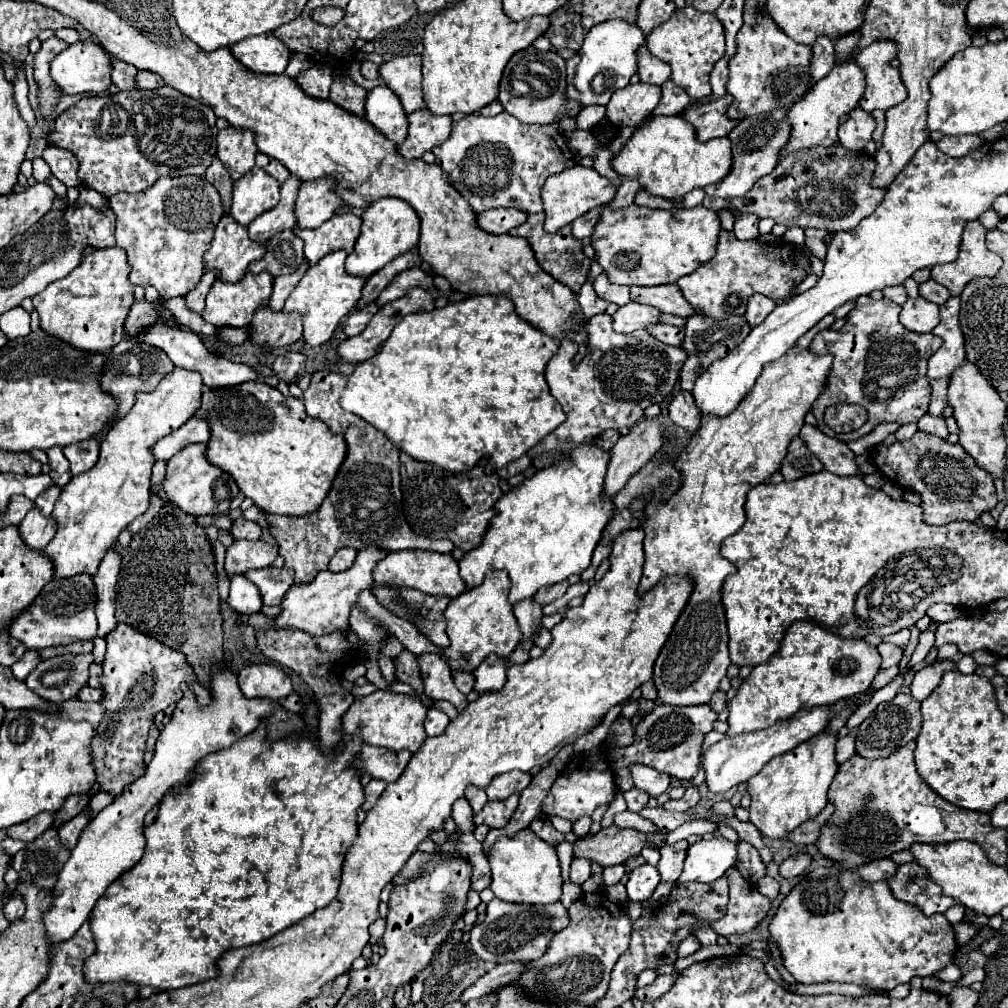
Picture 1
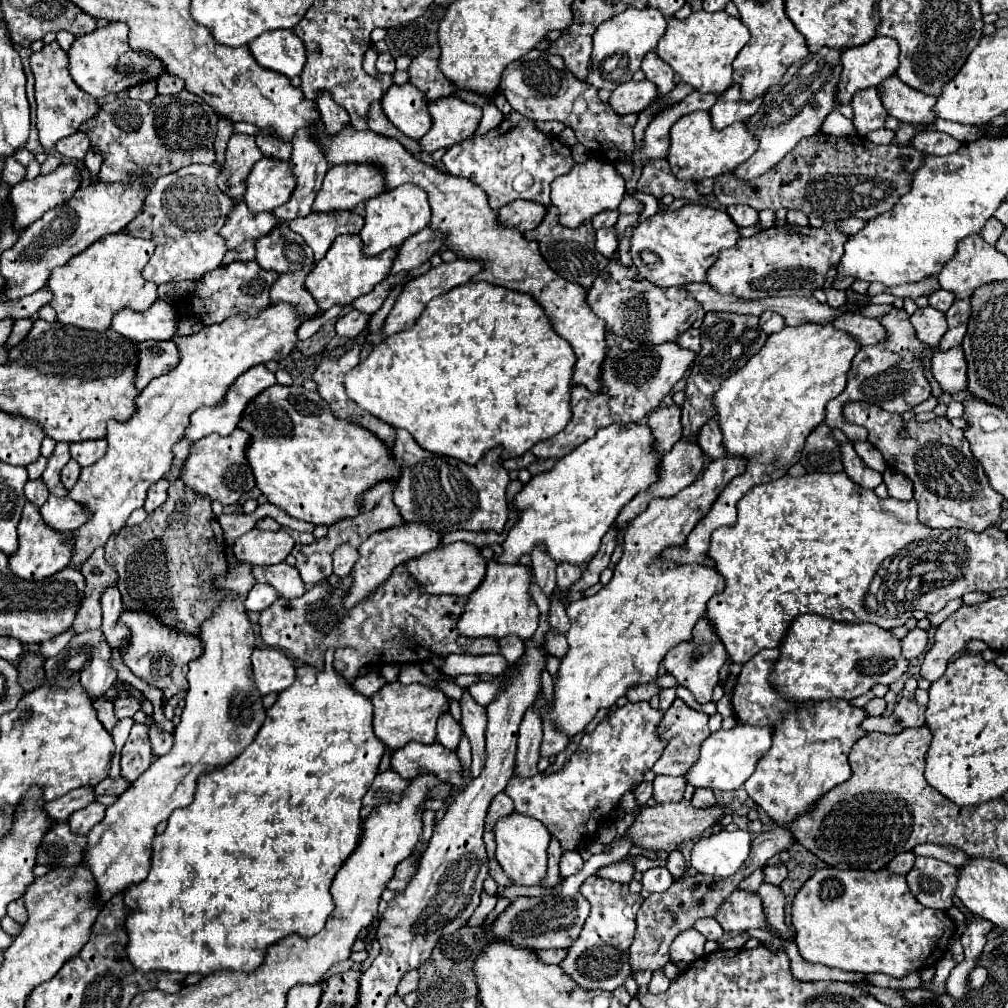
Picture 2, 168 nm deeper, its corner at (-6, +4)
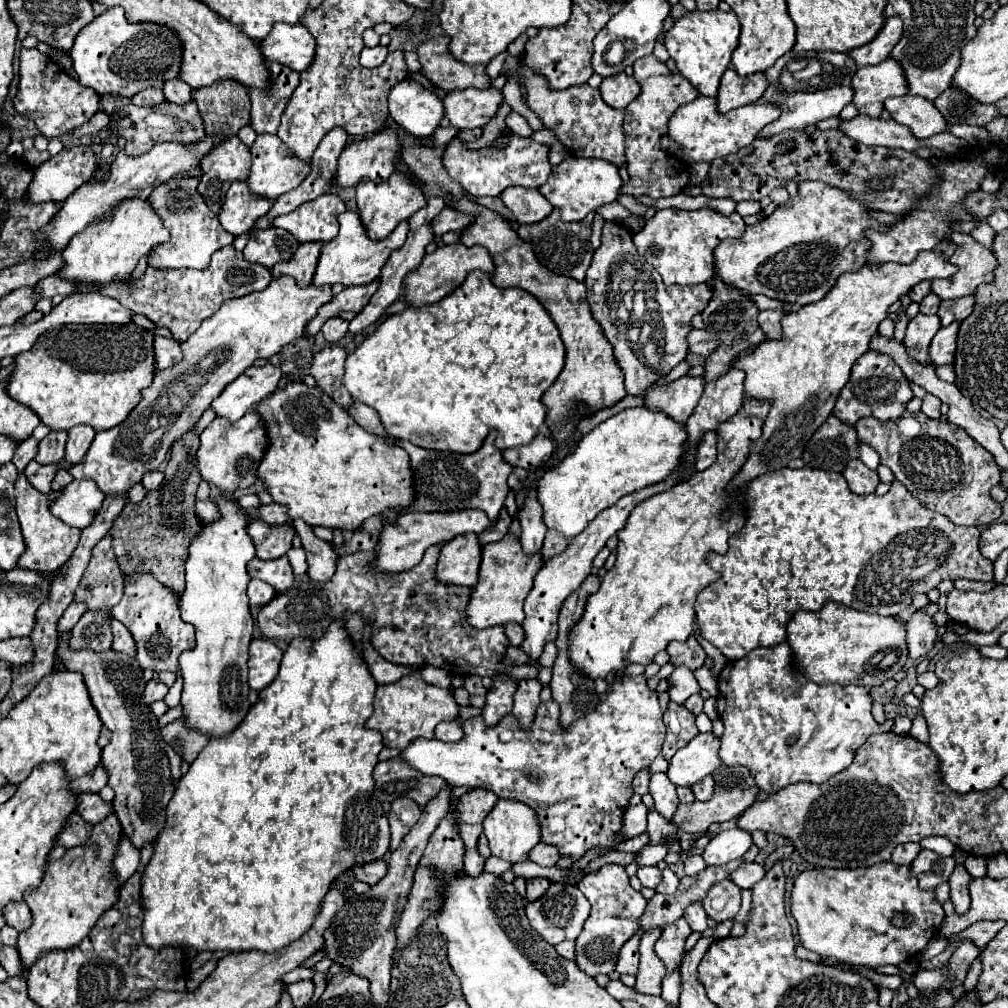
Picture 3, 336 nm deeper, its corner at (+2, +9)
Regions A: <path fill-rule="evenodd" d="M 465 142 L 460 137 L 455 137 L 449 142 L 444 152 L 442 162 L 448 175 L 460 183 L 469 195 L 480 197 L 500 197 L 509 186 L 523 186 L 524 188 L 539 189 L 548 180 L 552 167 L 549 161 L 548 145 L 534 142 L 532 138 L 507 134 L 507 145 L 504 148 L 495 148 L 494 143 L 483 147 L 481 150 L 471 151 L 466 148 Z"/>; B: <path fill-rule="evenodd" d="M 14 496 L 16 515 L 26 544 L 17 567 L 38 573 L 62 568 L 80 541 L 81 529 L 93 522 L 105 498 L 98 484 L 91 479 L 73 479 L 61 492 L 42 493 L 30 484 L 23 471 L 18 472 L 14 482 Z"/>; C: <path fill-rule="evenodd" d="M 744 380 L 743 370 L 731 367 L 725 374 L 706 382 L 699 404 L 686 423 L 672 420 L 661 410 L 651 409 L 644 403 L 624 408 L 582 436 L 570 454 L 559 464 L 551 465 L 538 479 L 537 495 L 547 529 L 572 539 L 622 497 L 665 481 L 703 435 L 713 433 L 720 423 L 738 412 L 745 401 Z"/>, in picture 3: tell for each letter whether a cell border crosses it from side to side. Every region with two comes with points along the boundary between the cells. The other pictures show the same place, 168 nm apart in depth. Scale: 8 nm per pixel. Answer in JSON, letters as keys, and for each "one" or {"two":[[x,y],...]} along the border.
{"A":"one","B":{"two":[[55,493],[49,509],[66,523],[80,529]]},"C":{"two":[[685,423],[687,439],[684,449],[686,451]]}}

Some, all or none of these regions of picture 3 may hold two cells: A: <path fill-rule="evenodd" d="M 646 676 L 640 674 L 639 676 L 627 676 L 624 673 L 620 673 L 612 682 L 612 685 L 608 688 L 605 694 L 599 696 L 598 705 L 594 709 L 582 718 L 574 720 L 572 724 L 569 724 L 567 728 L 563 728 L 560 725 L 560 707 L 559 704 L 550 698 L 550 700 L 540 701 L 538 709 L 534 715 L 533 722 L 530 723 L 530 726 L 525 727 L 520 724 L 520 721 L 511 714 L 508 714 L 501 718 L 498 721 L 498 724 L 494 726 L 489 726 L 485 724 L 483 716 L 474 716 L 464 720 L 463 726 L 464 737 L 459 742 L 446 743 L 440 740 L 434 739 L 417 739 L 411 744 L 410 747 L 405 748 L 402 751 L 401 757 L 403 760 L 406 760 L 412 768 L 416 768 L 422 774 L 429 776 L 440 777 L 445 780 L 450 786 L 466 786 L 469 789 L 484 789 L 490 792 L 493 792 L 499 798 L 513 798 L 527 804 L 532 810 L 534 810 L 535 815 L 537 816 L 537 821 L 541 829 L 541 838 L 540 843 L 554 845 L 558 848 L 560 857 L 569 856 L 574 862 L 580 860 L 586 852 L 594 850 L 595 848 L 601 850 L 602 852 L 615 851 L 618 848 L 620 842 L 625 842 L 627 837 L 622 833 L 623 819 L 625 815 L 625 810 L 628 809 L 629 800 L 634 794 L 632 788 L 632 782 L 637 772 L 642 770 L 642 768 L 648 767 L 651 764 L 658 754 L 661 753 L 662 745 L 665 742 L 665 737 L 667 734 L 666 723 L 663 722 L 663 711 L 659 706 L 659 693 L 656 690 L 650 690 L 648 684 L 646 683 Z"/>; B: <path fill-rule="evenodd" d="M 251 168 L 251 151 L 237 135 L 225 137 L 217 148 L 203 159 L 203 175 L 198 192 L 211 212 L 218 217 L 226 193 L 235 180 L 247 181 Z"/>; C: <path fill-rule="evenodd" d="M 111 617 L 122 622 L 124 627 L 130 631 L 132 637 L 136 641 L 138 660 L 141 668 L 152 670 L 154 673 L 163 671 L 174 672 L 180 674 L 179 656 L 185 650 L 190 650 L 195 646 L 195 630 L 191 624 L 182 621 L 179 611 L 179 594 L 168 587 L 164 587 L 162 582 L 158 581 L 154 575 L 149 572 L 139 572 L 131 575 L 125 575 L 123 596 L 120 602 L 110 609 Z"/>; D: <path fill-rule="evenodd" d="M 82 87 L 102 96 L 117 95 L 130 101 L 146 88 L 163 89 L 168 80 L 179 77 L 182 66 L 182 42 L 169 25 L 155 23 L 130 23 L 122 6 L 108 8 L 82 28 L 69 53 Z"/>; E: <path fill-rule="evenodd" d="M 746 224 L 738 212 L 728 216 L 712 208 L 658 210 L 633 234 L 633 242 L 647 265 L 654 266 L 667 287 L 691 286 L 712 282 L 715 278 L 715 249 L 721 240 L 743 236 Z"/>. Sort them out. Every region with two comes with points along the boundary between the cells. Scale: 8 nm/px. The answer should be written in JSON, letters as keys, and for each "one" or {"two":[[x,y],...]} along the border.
{"A":"one","B":"one","C":"one","D":"one","E":"one"}

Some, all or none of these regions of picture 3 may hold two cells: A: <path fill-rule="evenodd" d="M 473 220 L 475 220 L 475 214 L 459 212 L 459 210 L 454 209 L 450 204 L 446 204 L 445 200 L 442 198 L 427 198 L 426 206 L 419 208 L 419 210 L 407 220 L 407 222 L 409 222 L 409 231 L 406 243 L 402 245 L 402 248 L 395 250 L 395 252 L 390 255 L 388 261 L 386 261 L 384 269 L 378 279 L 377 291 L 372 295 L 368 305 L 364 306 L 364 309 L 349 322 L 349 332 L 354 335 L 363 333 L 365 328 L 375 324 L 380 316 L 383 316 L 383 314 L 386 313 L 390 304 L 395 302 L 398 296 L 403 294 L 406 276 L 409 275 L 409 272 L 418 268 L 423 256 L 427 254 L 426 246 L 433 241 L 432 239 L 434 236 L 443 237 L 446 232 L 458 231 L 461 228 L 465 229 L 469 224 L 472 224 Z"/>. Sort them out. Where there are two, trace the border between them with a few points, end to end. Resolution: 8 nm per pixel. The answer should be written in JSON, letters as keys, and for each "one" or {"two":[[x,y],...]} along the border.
{"A":{"two":[[446,204],[430,223],[435,235]]}}

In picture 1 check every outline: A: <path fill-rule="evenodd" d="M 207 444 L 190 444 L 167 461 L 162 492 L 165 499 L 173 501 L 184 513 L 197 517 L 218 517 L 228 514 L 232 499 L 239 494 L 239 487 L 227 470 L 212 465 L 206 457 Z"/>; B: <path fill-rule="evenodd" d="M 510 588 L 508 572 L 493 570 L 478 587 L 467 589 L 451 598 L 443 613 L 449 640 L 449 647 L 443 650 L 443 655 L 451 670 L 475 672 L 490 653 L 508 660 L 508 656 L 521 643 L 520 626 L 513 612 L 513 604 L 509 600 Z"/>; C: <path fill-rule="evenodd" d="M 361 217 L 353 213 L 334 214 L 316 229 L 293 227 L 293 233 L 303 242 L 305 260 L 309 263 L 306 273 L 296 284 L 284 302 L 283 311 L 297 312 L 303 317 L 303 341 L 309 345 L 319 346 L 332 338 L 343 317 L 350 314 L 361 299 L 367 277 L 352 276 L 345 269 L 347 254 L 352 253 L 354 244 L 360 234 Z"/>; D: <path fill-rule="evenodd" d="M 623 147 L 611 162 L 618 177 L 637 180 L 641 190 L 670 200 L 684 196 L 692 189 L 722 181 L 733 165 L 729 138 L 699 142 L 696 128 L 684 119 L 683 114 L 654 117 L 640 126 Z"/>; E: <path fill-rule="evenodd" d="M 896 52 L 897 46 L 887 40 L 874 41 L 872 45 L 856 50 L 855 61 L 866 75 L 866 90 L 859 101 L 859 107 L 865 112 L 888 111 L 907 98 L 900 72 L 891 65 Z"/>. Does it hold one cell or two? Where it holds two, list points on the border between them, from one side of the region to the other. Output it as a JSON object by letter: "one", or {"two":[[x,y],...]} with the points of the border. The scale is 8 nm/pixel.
{"A":"one","B":"one","C":{"two":[[347,253],[339,249],[330,252],[314,264],[309,265]]},"D":"one","E":"one"}

